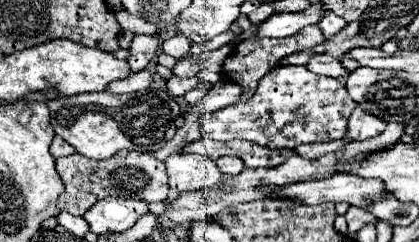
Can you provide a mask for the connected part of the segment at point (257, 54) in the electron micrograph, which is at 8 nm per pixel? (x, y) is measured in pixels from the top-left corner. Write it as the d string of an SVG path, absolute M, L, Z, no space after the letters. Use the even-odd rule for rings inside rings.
M310 25L310 27L304 27L300 29L300 33L296 33L294 37L284 37L284 39L268 39L268 41L242 41L240 45L236 45L232 49L232 53L228 55L228 61L224 61L222 65L222 77L230 83L236 83L242 87L242 95L240 95L240 103L252 99L252 95L256 93L256 87L258 87L258 81L270 71L274 69L284 57L288 55L294 55L294 53L300 53L300 51L308 51L316 45L320 45L324 41L322 37L322 31L318 25Z

